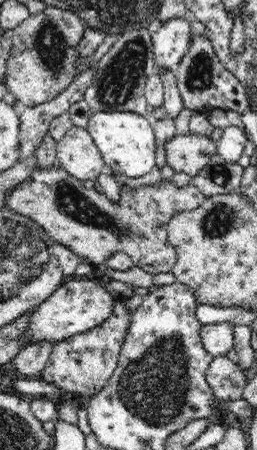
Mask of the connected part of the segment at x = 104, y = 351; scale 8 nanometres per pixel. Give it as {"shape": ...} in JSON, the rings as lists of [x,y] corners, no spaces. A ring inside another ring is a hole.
{"shape":[[[113,296],[113,313],[110,313],[106,321],[84,333],[69,337],[66,341],[53,344],[49,359],[40,373],[40,379],[47,381],[61,393],[68,393],[66,399],[72,396],[85,402],[96,395],[116,369],[118,355],[122,351],[122,345],[132,322],[132,313],[126,308],[125,300],[126,297]]]}

